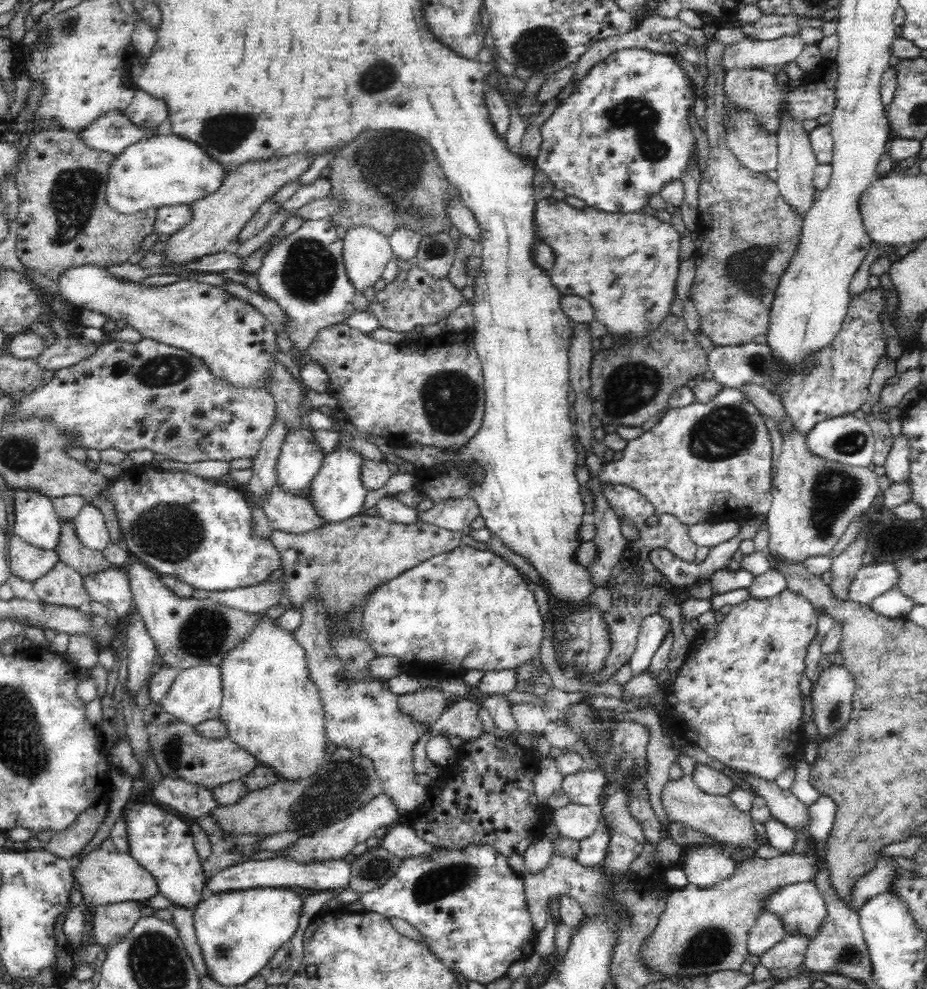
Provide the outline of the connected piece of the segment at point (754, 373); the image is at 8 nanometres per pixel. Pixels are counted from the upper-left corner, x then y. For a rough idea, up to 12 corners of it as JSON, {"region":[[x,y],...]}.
{"region":[[884,296],[850,300],[832,344],[779,364],[767,344],[716,346],[722,387],[758,383],[795,432],[870,400]]}

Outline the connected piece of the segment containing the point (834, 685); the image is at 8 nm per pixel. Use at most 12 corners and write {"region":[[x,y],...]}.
{"region":[[830,664],[812,692],[813,722],[834,735],[851,715],[855,680]]}

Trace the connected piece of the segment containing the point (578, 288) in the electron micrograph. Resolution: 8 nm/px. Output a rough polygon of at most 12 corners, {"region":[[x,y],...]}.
{"region":[[536,202],[561,295],[608,333],[662,323],[678,236],[642,211]]}

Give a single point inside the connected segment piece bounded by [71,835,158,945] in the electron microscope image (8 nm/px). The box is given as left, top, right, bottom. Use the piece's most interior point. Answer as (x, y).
(105, 875)

